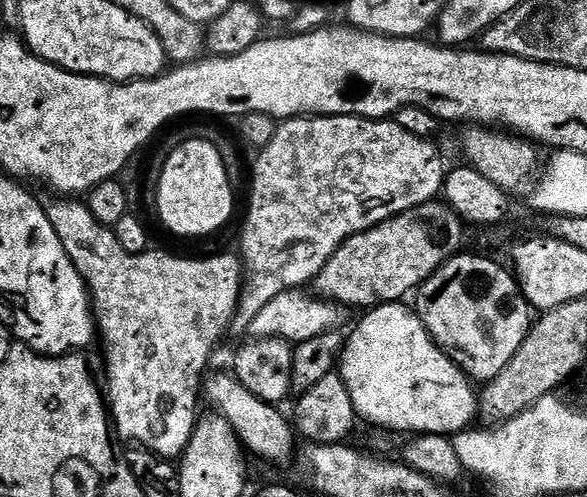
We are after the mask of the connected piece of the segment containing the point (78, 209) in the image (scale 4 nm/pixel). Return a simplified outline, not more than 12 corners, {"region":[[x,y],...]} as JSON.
{"region":[[47,202],[82,275],[115,432],[179,458],[239,256],[127,253]]}

